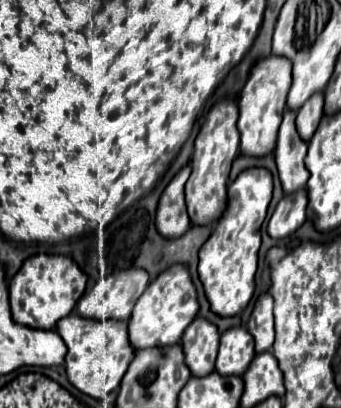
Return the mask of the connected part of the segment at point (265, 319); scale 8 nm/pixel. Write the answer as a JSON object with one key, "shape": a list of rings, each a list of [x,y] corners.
{"shape":[[[265,291],[257,297],[253,313],[247,323],[249,333],[255,339],[255,351],[263,353],[269,351],[273,341],[275,341],[275,331],[273,331],[273,297]]]}

